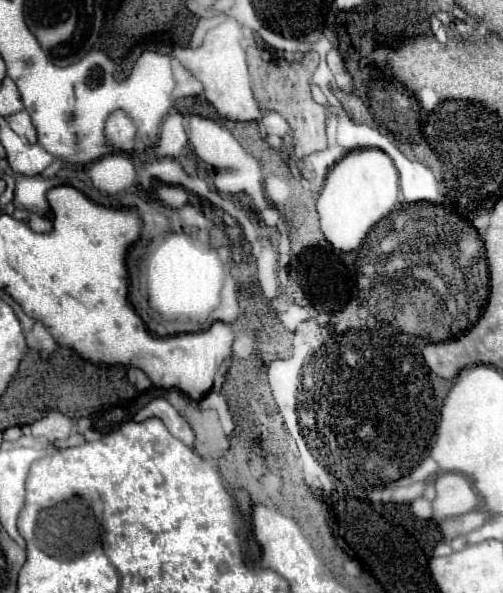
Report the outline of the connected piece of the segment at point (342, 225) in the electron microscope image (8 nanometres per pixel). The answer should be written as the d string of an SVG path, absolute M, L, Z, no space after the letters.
M354 150L336 162L324 182L318 196L320 228L326 240L342 250L352 252L362 246L368 232L400 206L400 182L398 170L382 150Z

